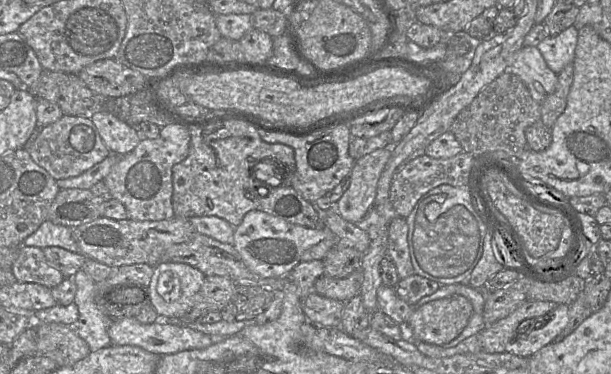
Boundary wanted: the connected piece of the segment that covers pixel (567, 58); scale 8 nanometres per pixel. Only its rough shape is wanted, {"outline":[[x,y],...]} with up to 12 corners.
{"outline":[[572,25],[547,36],[537,49],[560,73],[573,63],[578,30]]}

